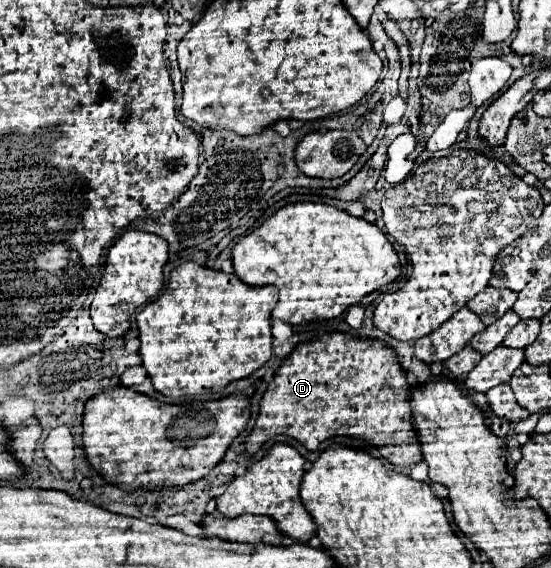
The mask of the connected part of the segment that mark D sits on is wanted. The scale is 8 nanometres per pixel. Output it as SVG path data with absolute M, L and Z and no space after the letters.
M325 333L317 341L299 343L293 353L281 363L275 379L269 383L263 399L261 411L251 429L245 447L247 453L253 455L265 441L273 435L289 435L303 443L309 451L315 451L321 441L333 435L351 435L361 437L371 445L381 449L381 455L399 467L411 467L423 461L421 445L415 439L415 431L409 425L409 403L407 403L407 375L397 361L397 353L377 339L357 339L349 333Z

